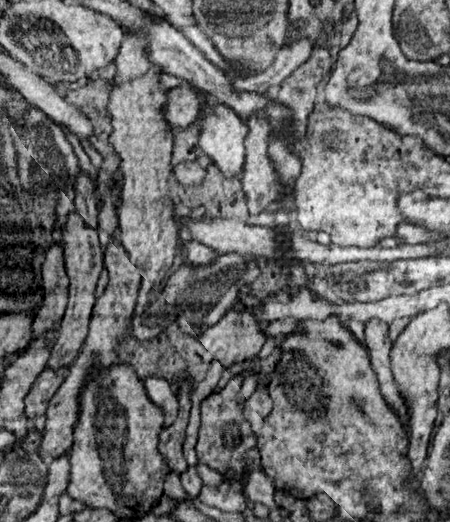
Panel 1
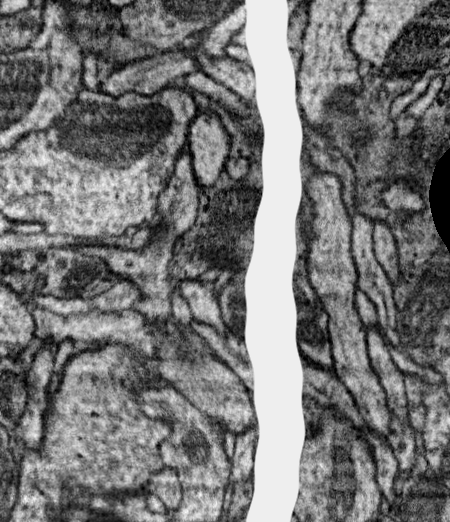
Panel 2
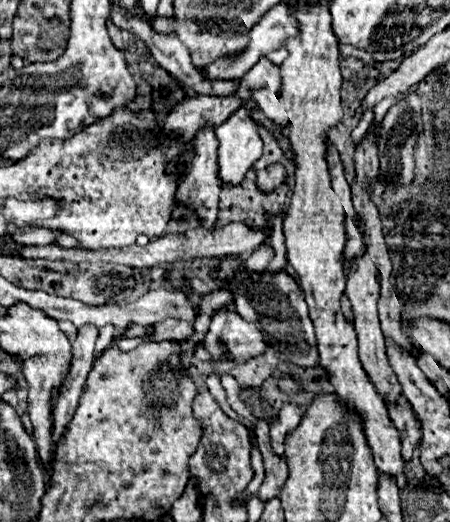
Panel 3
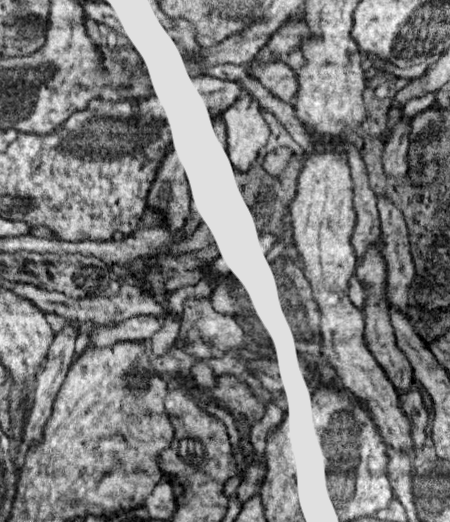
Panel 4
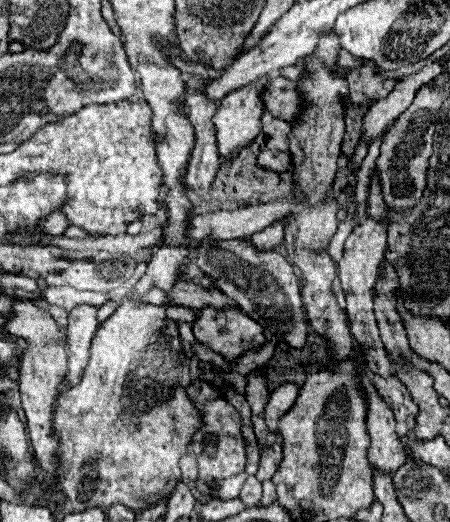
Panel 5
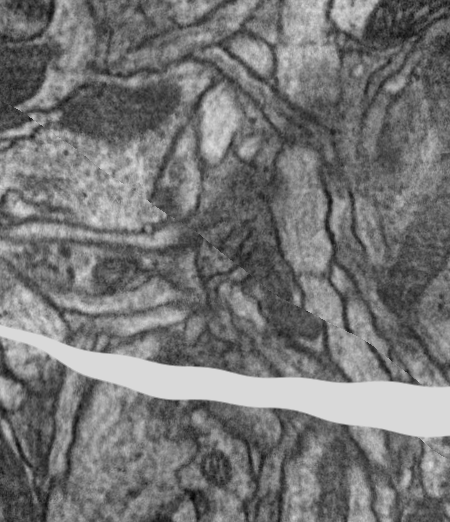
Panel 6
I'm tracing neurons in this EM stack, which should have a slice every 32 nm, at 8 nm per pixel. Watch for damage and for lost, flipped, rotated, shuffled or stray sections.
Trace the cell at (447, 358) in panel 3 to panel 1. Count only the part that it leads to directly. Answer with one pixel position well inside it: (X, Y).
(1, 337)

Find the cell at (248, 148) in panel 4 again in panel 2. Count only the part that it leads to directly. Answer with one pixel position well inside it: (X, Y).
(210, 141)

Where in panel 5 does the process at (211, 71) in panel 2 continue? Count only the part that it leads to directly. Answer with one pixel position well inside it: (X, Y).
(282, 98)

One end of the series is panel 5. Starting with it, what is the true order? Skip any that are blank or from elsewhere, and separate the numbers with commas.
5, 1, 3, 4, 6, 2

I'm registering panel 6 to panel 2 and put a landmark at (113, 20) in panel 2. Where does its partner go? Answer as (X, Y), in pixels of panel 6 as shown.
(130, 0)

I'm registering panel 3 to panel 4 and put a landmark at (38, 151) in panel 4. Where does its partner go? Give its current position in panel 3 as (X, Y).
(59, 157)

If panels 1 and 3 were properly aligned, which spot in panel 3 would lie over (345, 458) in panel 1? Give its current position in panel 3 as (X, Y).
(120, 459)

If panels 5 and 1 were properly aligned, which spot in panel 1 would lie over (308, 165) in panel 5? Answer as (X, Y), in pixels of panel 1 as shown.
(150, 176)

